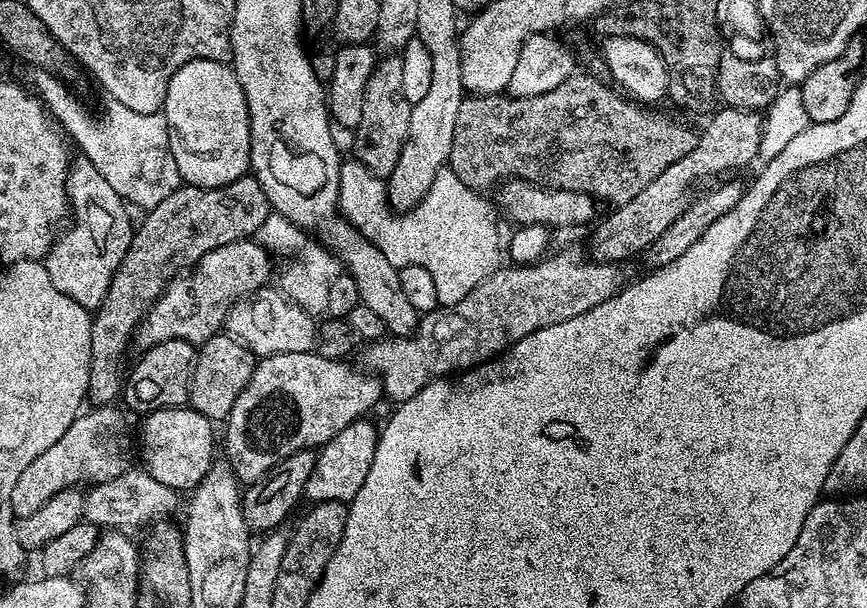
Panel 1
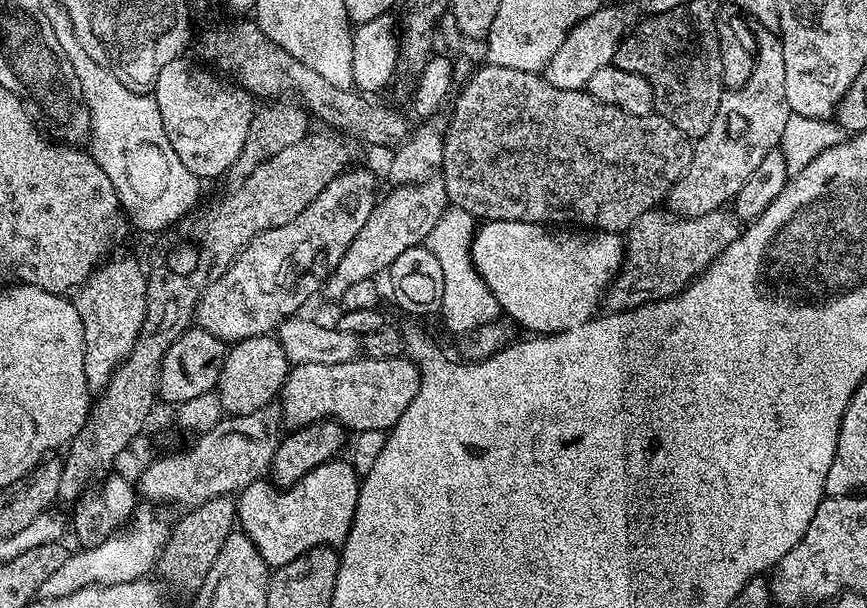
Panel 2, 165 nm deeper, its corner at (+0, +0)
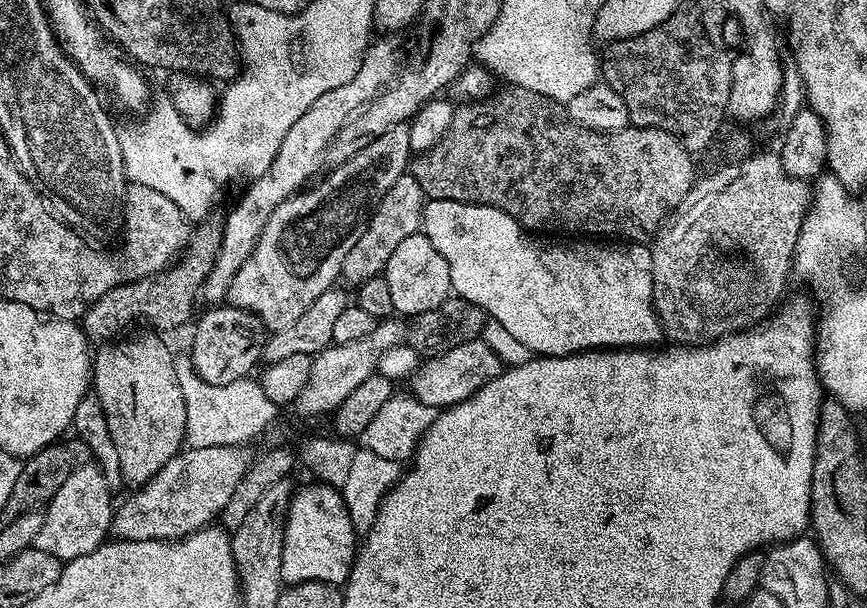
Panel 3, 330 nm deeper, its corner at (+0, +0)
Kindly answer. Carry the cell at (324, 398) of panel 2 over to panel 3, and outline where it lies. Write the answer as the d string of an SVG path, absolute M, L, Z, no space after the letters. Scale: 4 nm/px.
M477 338L463 342L460 346L442 353L441 356L427 357L410 377L410 385L412 384L410 395L437 410L452 408L458 402L482 390L486 382L498 378L501 371L502 365L498 354L494 354L494 350L486 346L484 339Z

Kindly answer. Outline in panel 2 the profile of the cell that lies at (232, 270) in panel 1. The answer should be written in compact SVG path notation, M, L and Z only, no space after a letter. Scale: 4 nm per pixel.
M345 170L339 176L334 178L334 182L330 182L330 186L326 186L322 190L322 194L318 194L318 198L314 198L314 202L310 206L306 206L306 210L302 210L302 214L298 214L298 218L294 218L294 222L286 222L286 226L278 226L274 230L266 230L262 234L254 237L249 244L238 254L238 258L230 266L230 270L226 270L226 274L222 274L222 278L218 278L218 282L214 282L200 296L200 301L196 307L196 315L194 317L195 327L206 330L210 334L214 334L214 338L225 342L235 342L237 340L245 340L246 338L254 338L255 336L266 336L275 333L279 329L281 322L287 320L289 316L295 316L301 311L300 308L315 292L319 293L323 289L325 280L328 275L338 266L338 262L346 254L346 250L350 246L350 242L354 242L354 238L358 238L358 230L362 230L362 226L366 226L366 222L370 218L370 214L374 210L378 193L376 193L376 180L368 172L352 172L353 170Z

